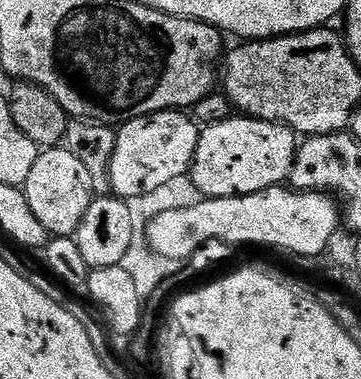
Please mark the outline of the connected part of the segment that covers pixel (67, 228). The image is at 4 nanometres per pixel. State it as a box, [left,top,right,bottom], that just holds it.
[22,146,94,237]

